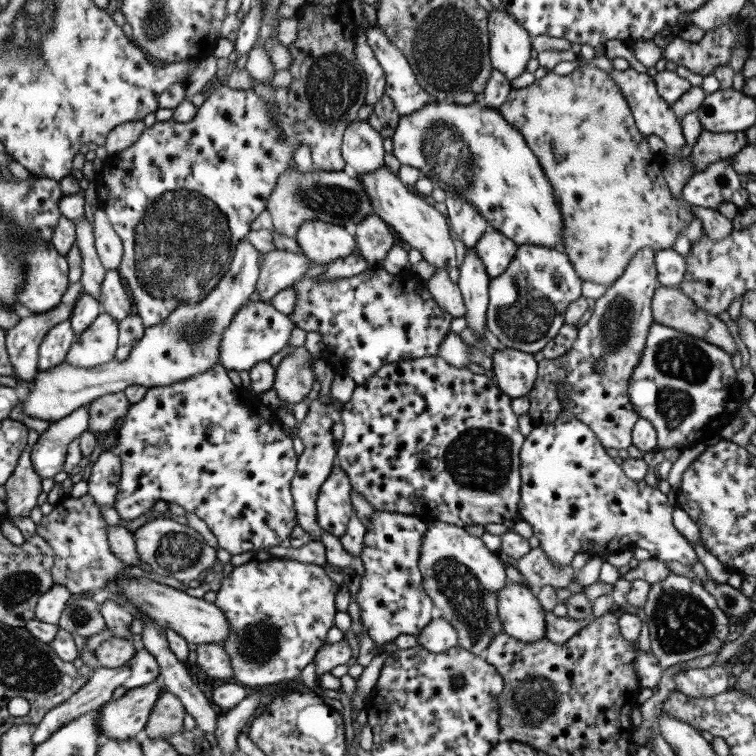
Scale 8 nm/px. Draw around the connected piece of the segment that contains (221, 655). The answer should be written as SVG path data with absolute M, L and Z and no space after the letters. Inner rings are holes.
M201 643L192 646L196 664L210 678L220 678L231 682L232 670L228 654L217 643Z

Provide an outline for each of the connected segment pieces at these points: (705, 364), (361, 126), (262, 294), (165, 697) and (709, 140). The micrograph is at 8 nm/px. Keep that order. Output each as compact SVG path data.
M652 322L639 363L635 365L631 373L627 397L638 418L647 420L655 429L657 449L664 451L667 448L678 448L682 450L689 446L689 442L697 440L703 431L712 428L717 421L737 412L740 403L732 399L731 393L732 387L736 384L737 373L733 370L730 359L730 356L727 356L721 348L713 344L707 344L706 341Z
M355 120L345 128L340 146L345 169L355 178L387 162L382 138L367 121Z
M278 249L265 253L254 284L258 300L268 302L280 290L293 286L306 272L305 263L312 263L305 258L302 253Z
M163 686L152 704L142 733L152 739L166 740L167 735L183 727L184 714L181 701Z
M701 130L689 154L694 173L701 172L708 164L734 157L747 145L743 131L715 133Z

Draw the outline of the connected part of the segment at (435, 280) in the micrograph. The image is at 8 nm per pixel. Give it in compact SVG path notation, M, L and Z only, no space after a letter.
M435 269L426 282L431 298L452 317L463 317L465 307L458 286L447 276L448 271Z

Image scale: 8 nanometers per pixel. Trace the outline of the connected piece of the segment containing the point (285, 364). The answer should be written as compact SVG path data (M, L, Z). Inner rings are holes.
M304 346L295 347L274 369L272 390L279 400L292 407L306 401L314 379L310 354Z

